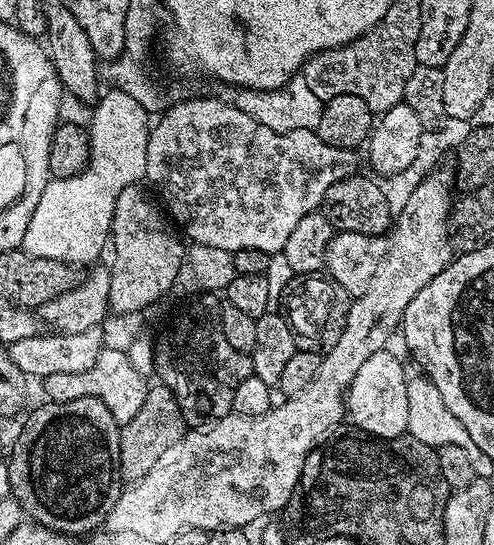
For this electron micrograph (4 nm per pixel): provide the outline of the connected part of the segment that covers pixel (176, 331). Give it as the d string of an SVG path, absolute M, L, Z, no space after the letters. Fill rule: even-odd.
M211 294L204 295L204 300L183 308L171 320L171 325L160 334L155 345L155 370L154 375L158 383L164 384L177 398L177 406L181 406L186 427L194 430L205 428L208 424L214 424L216 420L232 415L235 407L235 395L237 386L245 382L253 373L251 370L251 357L248 353L233 350L225 339L225 330L221 330L221 318L219 317L220 305L215 304L216 297Z

